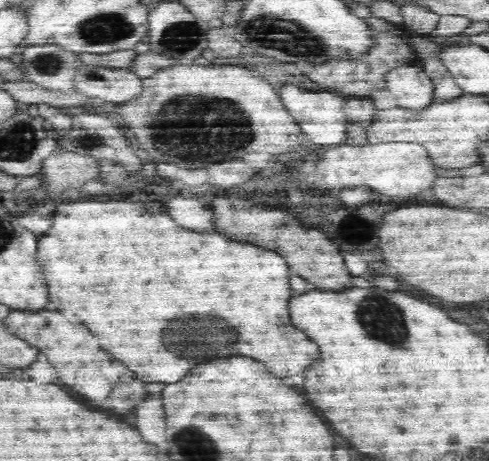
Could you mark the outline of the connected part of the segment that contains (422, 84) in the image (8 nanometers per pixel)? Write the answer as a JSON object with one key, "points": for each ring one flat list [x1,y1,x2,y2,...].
{"points":[[398,68,388,76,388,90,398,100,398,106,420,112,434,103,434,81,418,68]]}

